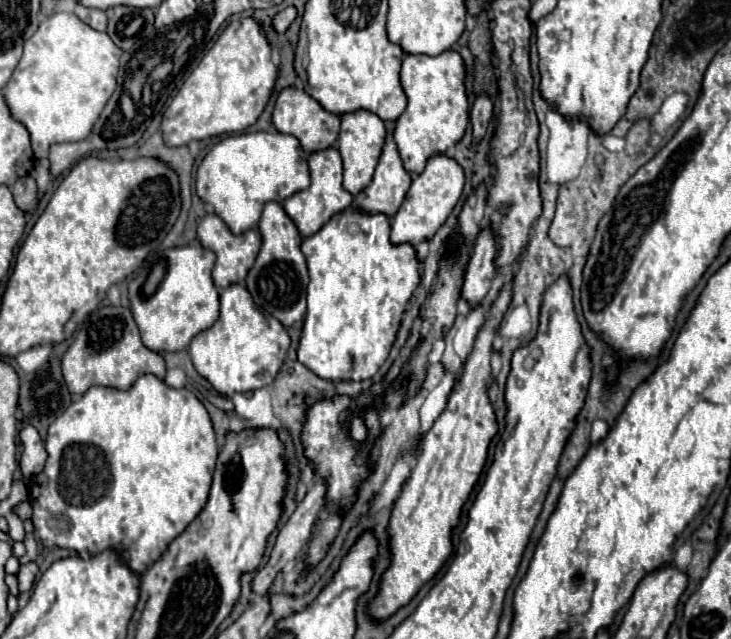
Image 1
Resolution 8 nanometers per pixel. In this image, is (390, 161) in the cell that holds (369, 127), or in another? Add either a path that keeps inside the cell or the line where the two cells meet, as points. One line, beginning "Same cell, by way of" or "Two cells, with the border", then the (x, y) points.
Two cells, with the border (355, 198), (373, 179), (375, 168), (382, 154), (388, 128)

